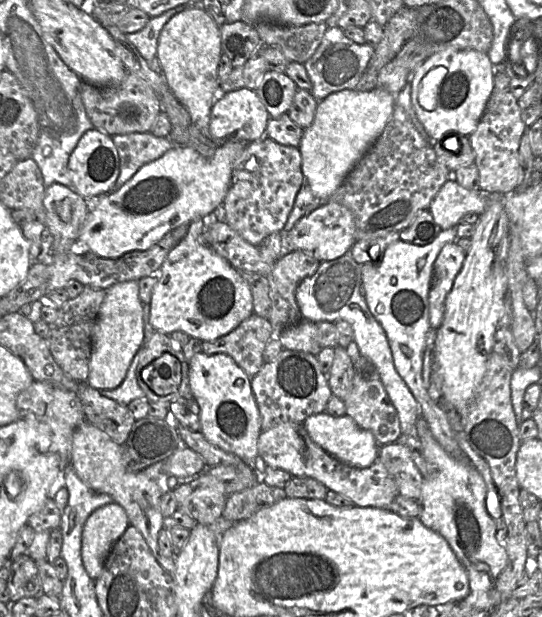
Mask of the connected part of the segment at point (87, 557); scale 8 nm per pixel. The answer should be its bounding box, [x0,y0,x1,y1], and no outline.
[81,503,129,580]

